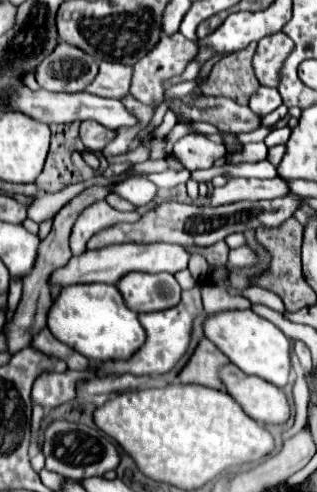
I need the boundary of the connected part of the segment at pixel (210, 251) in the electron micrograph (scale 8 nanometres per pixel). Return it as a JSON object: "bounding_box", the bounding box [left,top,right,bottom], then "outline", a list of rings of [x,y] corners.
{"bounding_box":[191,240,229,266],"outline":[[[225,240],[213,244],[213,246],[207,246],[207,248],[191,248],[191,252],[199,252],[205,256],[205,260],[211,264],[211,266],[225,266],[227,264],[227,254],[229,254],[229,246],[225,244]]]}

